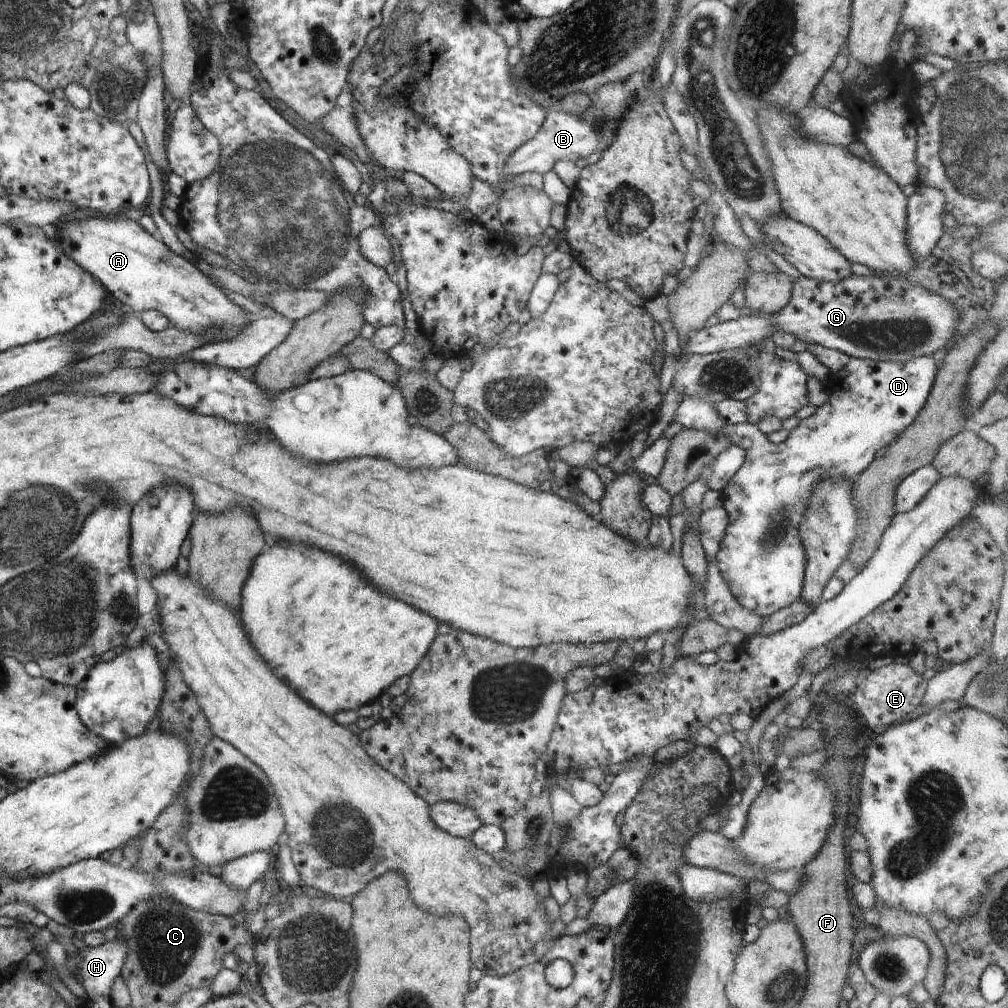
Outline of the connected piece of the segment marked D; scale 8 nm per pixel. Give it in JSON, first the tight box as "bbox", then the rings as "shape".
{"bbox":[674,356,939,618],"shape":[[[930,356],[927,357],[913,357],[907,362],[900,363],[897,361],[874,361],[871,359],[860,359],[857,357],[850,357],[850,361],[836,374],[836,384],[841,384],[843,390],[834,390],[830,394],[828,402],[820,407],[813,408],[810,412],[810,415],[805,417],[805,419],[798,422],[798,426],[789,433],[788,437],[784,442],[774,445],[768,440],[768,437],[758,428],[756,425],[742,423],[742,424],[728,424],[726,420],[722,420],[718,416],[718,410],[716,410],[716,402],[708,402],[708,400],[694,400],[694,398],[684,398],[676,412],[674,414],[674,422],[678,422],[680,426],[684,426],[686,429],[696,429],[696,430],[706,430],[706,432],[718,432],[722,436],[728,438],[728,442],[734,446],[739,446],[744,449],[746,452],[746,460],[744,464],[740,467],[740,470],[734,474],[734,478],[726,484],[726,486],[721,490],[722,494],[725,495],[724,500],[724,510],[728,514],[728,526],[726,526],[726,534],[724,538],[720,540],[720,550],[718,550],[716,555],[716,562],[718,562],[718,568],[724,576],[730,592],[734,594],[734,598],[738,600],[738,604],[748,610],[748,612],[754,612],[756,616],[760,618],[766,618],[771,614],[774,614],[777,610],[784,608],[785,606],[790,606],[793,602],[796,602],[801,597],[804,573],[806,568],[806,554],[804,554],[804,546],[802,546],[802,540],[800,540],[800,524],[804,520],[804,512],[808,508],[807,504],[810,502],[810,496],[814,492],[814,488],[818,486],[818,480],[832,480],[836,477],[846,477],[847,479],[852,480],[856,478],[863,471],[866,471],[866,468],[876,459],[876,452],[881,448],[890,447],[896,440],[899,438],[899,435],[916,420],[918,414],[922,411],[922,408],[925,406],[926,400],[930,395],[936,374],[937,369],[939,368],[937,364]]]}

